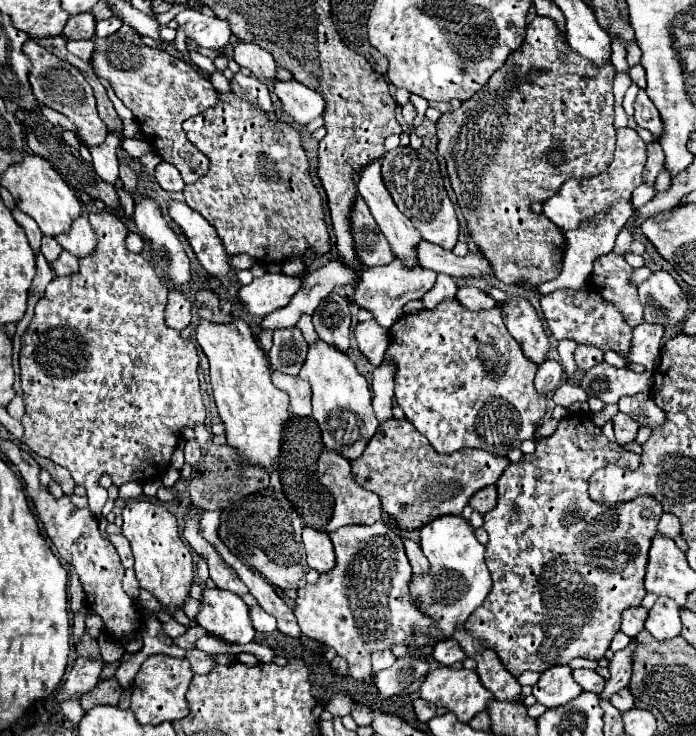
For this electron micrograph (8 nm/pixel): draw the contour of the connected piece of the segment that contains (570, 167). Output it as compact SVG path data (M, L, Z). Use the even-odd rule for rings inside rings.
M536 16L532 20L532 24L526 30L526 38L524 44L518 52L514 52L506 64L488 80L488 84L476 94L472 96L468 102L462 102L462 106L450 114L442 114L440 120L436 122L438 128L438 152L444 156L446 160L446 168L448 168L448 176L450 176L450 184L452 190L456 194L456 200L460 204L460 210L464 214L468 232L472 236L472 240L478 244L478 248L482 250L482 254L490 260L494 274L500 282L504 284L518 284L518 282L528 282L532 288L538 288L540 284L554 280L560 274L562 268L562 256L564 256L564 238L562 232L556 224L552 224L546 216L542 214L534 214L530 204L534 200L548 200L552 198L562 188L562 184L570 178L588 178L588 176L598 176L602 170L608 168L608 164L614 158L614 148L616 148L616 130L612 126L614 122L614 96L612 96L612 82L616 76L616 68L612 64L592 64L590 60L584 60L584 56L580 56L578 52L572 52L572 48L568 48L568 42L562 38L560 28L556 26L556 22L548 16ZM550 150L562 150L564 152L564 162L562 166L550 166Z

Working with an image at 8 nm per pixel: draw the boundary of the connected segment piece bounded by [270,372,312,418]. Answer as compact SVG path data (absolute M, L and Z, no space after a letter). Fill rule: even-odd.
M272 372L272 384L280 390L284 390L290 396L290 414L304 418L310 416L310 384L302 380L300 376L288 376L280 372Z

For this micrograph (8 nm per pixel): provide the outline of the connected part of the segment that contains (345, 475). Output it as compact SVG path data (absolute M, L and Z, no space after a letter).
M322 450L320 454L320 462L318 462L318 470L316 470L316 478L320 480L322 486L328 488L328 492L334 498L334 514L332 520L328 522L328 532L334 532L342 526L348 524L374 524L376 520L380 520L382 516L382 506L380 506L380 498L374 492L368 492L364 488L360 488L354 480L352 480L352 472L350 472L350 464L346 458L342 458L338 452L332 450Z

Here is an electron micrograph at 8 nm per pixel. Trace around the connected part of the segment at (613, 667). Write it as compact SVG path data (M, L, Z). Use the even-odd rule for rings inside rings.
M630 642L628 648L616 652L614 658L610 660L610 664L608 664L610 678L606 680L606 686L598 696L600 700L608 700L612 694L616 694L624 686L628 686L628 680L632 674L632 650L636 650L636 642Z

